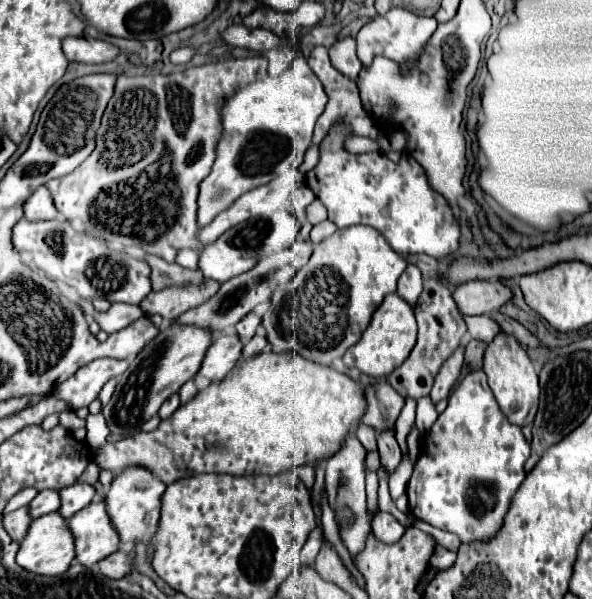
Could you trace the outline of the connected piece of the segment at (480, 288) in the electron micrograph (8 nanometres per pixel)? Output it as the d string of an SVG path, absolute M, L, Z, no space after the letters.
M472 280L460 284L454 290L454 300L462 314L486 314L492 316L506 302L512 300L512 290L500 280Z

